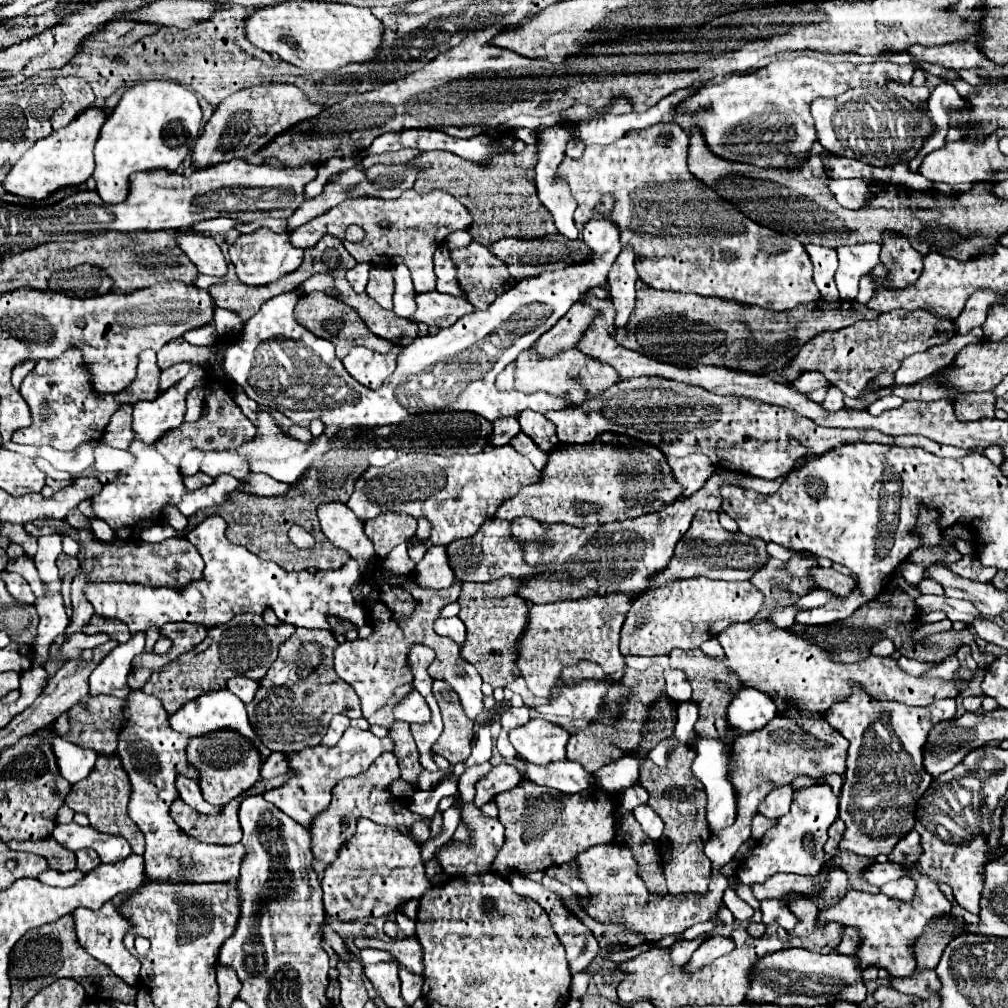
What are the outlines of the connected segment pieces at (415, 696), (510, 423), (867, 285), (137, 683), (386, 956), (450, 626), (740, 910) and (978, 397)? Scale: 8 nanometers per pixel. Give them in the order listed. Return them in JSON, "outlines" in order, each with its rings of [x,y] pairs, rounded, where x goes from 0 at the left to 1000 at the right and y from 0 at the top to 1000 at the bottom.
{"outlines":[[[[409,686],[391,701],[391,711],[403,717],[425,717],[427,701],[415,686]]],[[[498,414],[498,416],[492,416],[488,420],[490,428],[488,428],[488,438],[492,441],[500,441],[504,439],[510,432],[516,430],[516,420],[512,414]]],[[[857,275],[857,277],[853,279],[853,291],[851,291],[849,299],[851,299],[851,301],[859,301],[859,299],[865,295],[865,291],[867,291],[867,281],[865,281],[861,275]]],[[[135,664],[135,666],[131,666],[131,668],[127,670],[127,680],[129,680],[131,684],[139,684],[141,678],[147,674],[147,670],[149,670],[147,664]]],[[[364,940],[357,943],[357,949],[360,957],[371,956],[381,953],[391,953],[395,961],[403,960],[389,946],[384,943]]],[[[446,612],[446,614],[435,614],[433,618],[431,618],[431,626],[435,628],[435,630],[442,630],[442,632],[446,632],[446,634],[450,634],[452,638],[460,638],[460,634],[462,634],[462,622],[460,622],[460,618],[454,614],[454,612]]],[[[723,880],[723,882],[719,883],[716,893],[719,899],[728,907],[728,910],[730,910],[729,913],[745,913],[748,903],[731,888],[728,880]]],[[[958,390],[956,396],[950,396],[946,400],[948,414],[952,418],[970,418],[970,416],[984,416],[986,414],[986,400],[988,394],[978,390]]]]}

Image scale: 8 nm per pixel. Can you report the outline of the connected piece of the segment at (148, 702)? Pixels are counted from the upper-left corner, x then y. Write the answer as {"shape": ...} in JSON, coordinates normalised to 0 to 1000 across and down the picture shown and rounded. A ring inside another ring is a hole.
{"shape":[[[131,686],[127,691],[127,701],[125,701],[125,721],[117,731],[117,743],[115,747],[119,749],[123,763],[127,765],[129,777],[131,777],[131,789],[129,789],[129,799],[127,799],[127,809],[131,811],[131,814],[135,814],[135,818],[139,820],[139,824],[145,830],[145,846],[143,846],[143,876],[137,878],[135,884],[139,884],[139,880],[147,878],[147,876],[226,876],[228,872],[234,872],[238,866],[238,856],[242,850],[242,838],[234,836],[234,838],[206,838],[200,836],[196,832],[190,832],[188,828],[185,828],[183,824],[179,824],[179,820],[175,816],[171,816],[171,811],[167,809],[167,801],[171,799],[171,795],[177,791],[175,785],[175,771],[177,769],[185,769],[192,775],[196,775],[194,763],[187,757],[185,753],[185,737],[187,737],[187,729],[179,729],[177,725],[173,725],[167,717],[167,707],[163,705],[161,697],[157,691],[147,691],[139,686]]]}

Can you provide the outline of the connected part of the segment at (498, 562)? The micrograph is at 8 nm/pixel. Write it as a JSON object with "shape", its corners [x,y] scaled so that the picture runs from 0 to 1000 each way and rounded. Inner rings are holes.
{"shape":[[[484,515],[476,521],[472,531],[448,539],[448,566],[456,576],[482,578],[484,574],[494,574],[494,572],[514,574],[516,570],[540,568],[542,563],[524,563],[524,559],[520,559],[516,551],[516,543],[512,543],[512,537],[504,531],[504,517]]]}

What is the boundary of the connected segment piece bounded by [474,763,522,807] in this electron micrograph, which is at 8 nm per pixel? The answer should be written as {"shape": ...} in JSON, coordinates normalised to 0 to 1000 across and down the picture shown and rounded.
{"shape":[[[504,757],[492,759],[480,773],[476,773],[472,777],[470,799],[472,801],[478,801],[480,797],[484,797],[494,787],[510,783],[516,775],[518,775],[518,767],[510,759],[504,759]]]}

